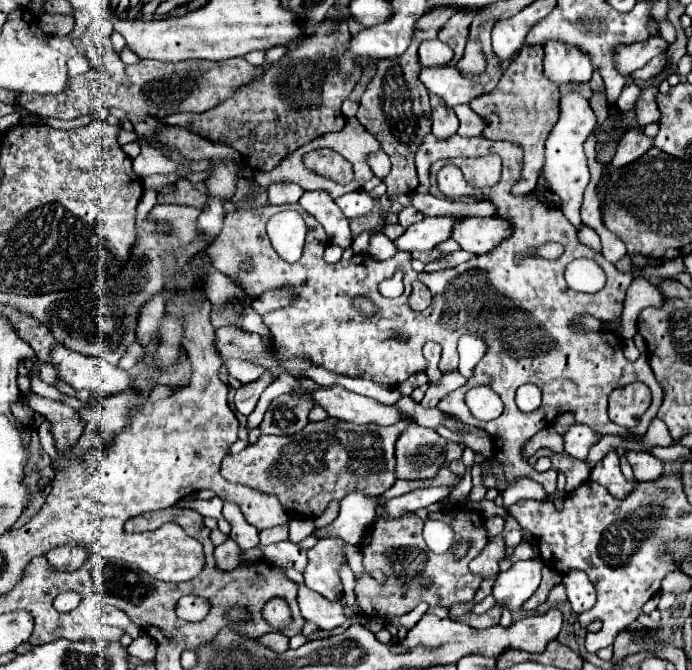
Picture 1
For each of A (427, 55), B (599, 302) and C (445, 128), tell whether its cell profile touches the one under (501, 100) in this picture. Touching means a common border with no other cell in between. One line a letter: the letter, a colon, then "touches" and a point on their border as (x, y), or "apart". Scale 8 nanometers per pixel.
A: apart
B: touches (522, 161)
C: apart

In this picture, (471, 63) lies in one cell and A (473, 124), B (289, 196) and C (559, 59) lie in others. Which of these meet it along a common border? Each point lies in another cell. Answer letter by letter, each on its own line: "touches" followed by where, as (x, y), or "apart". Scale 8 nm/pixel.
A: apart
B: apart
C: apart

